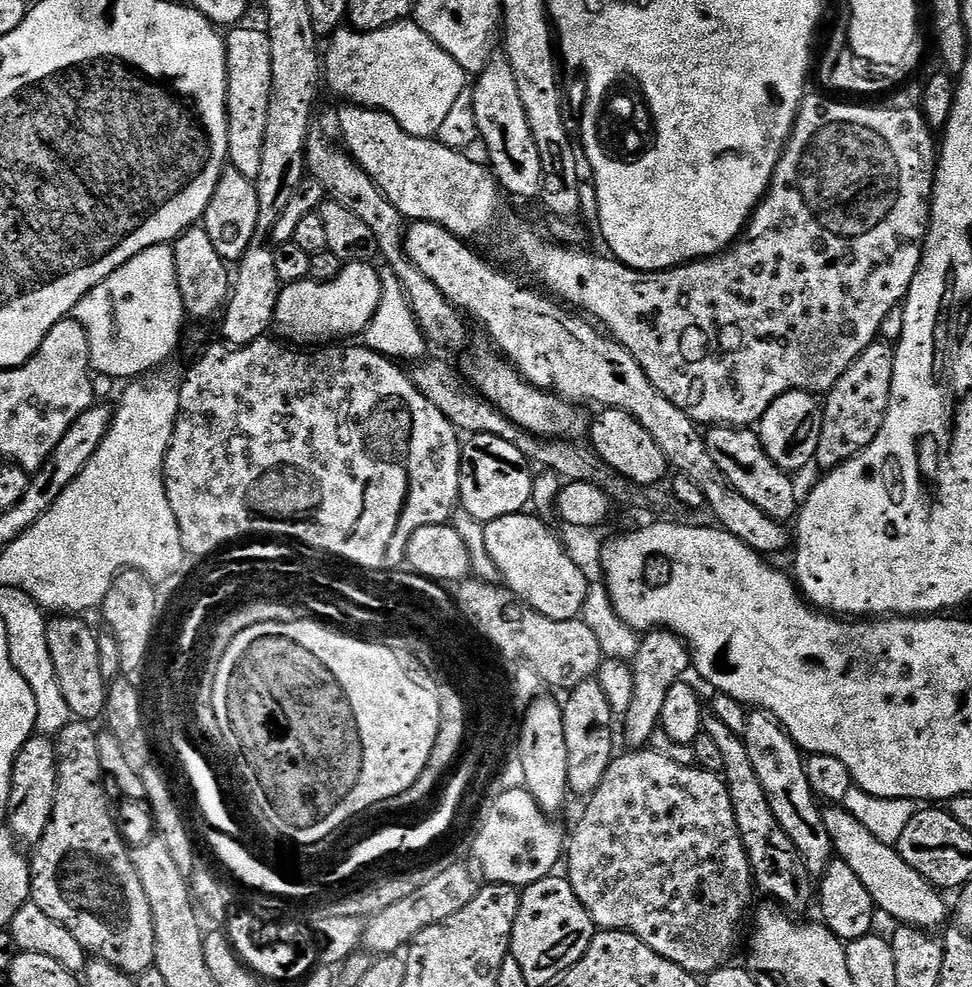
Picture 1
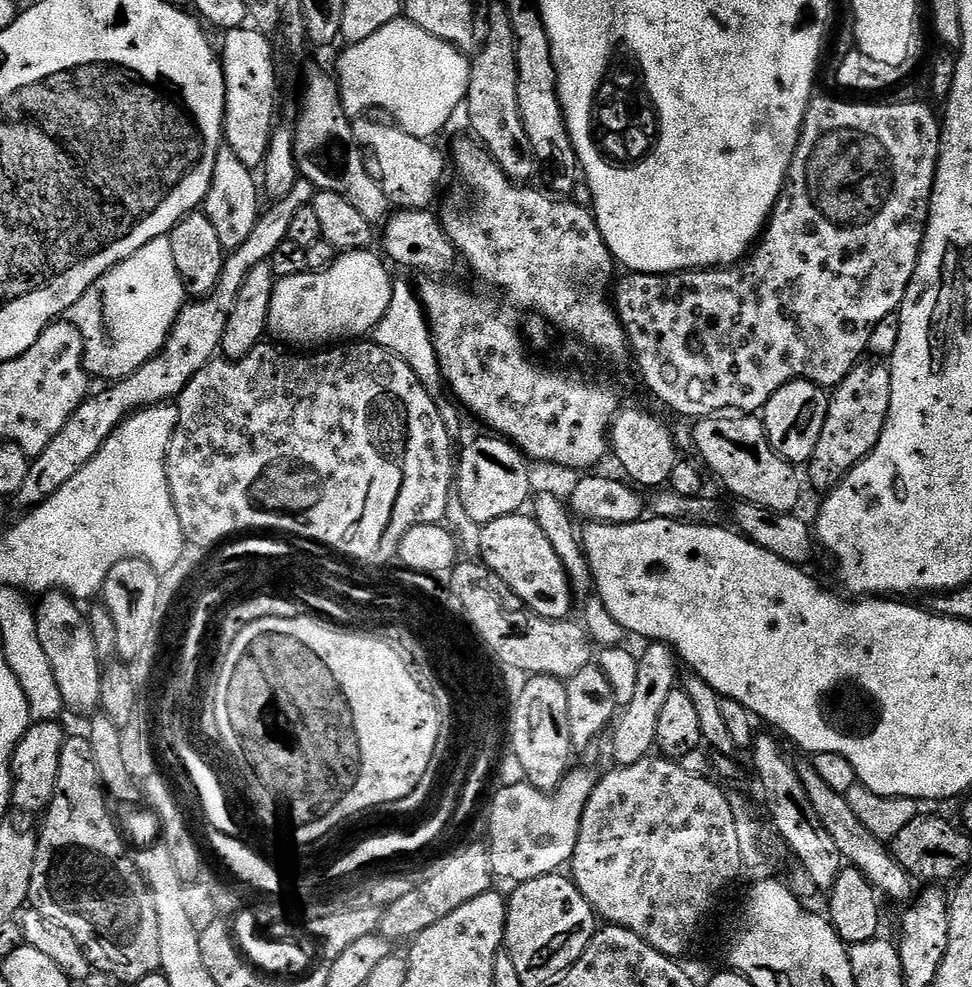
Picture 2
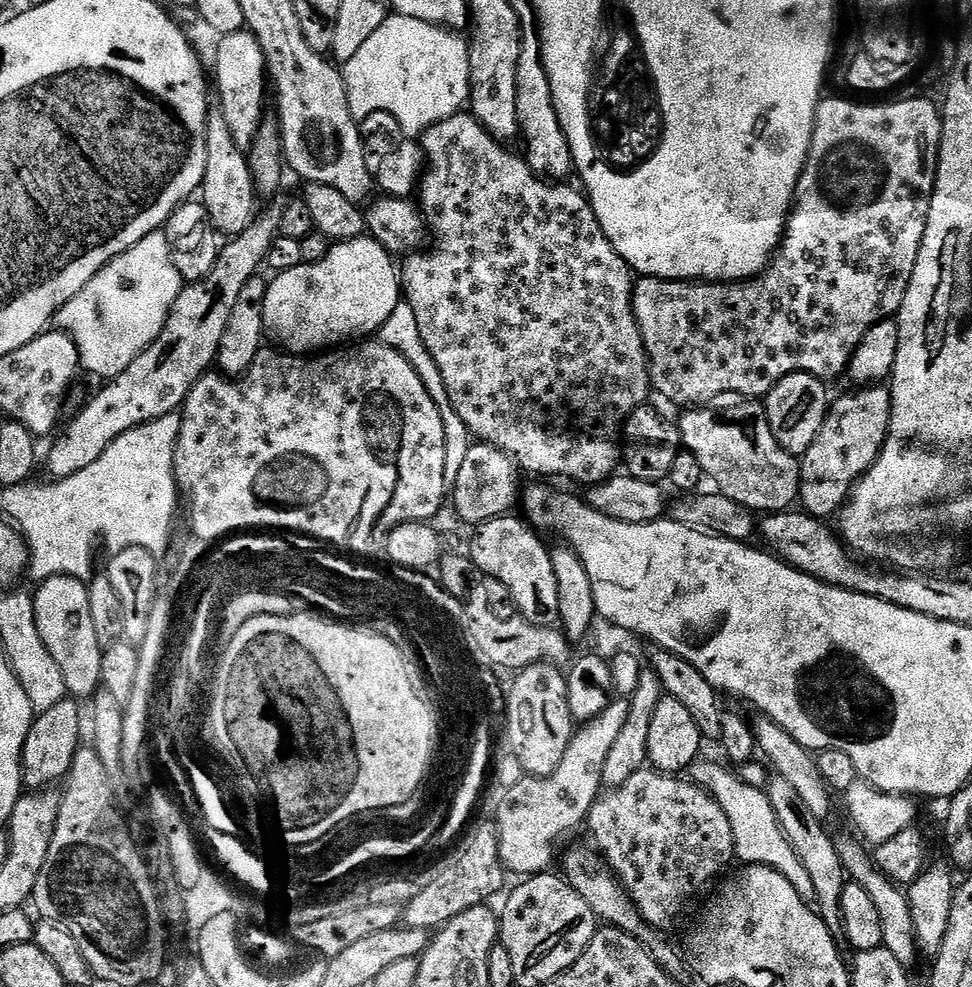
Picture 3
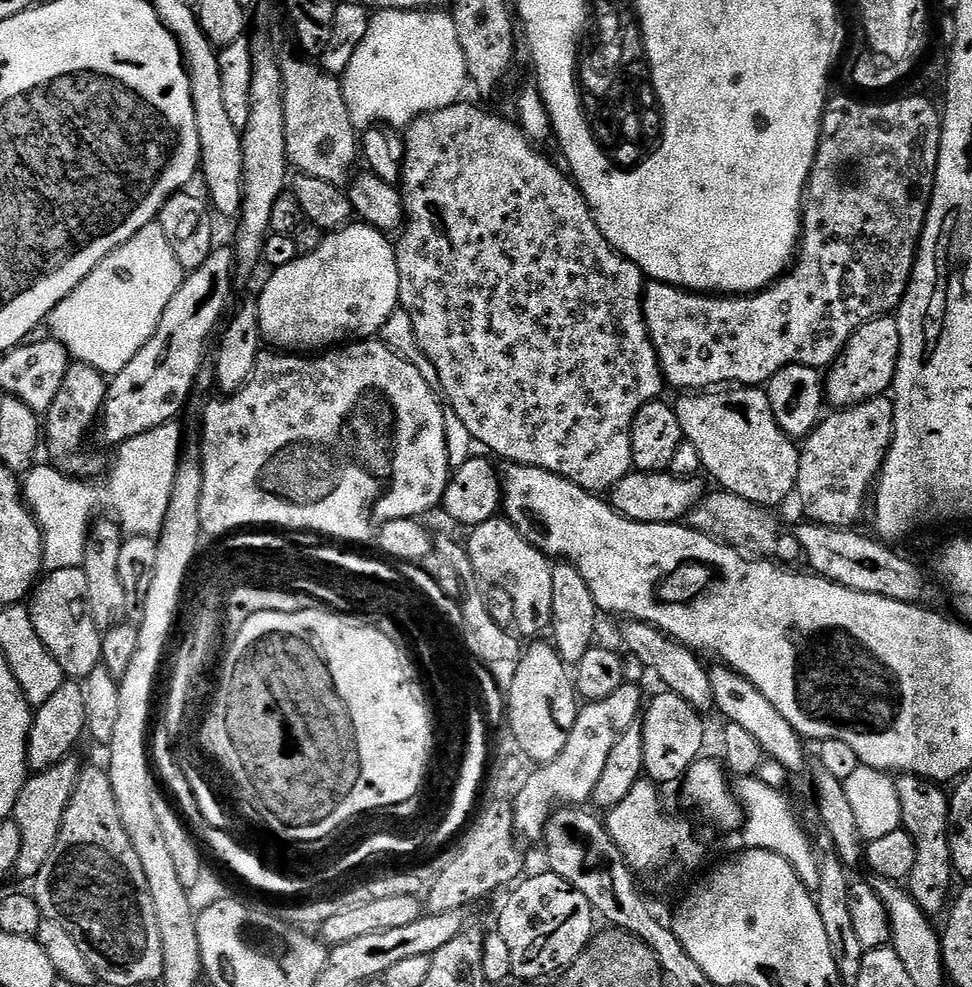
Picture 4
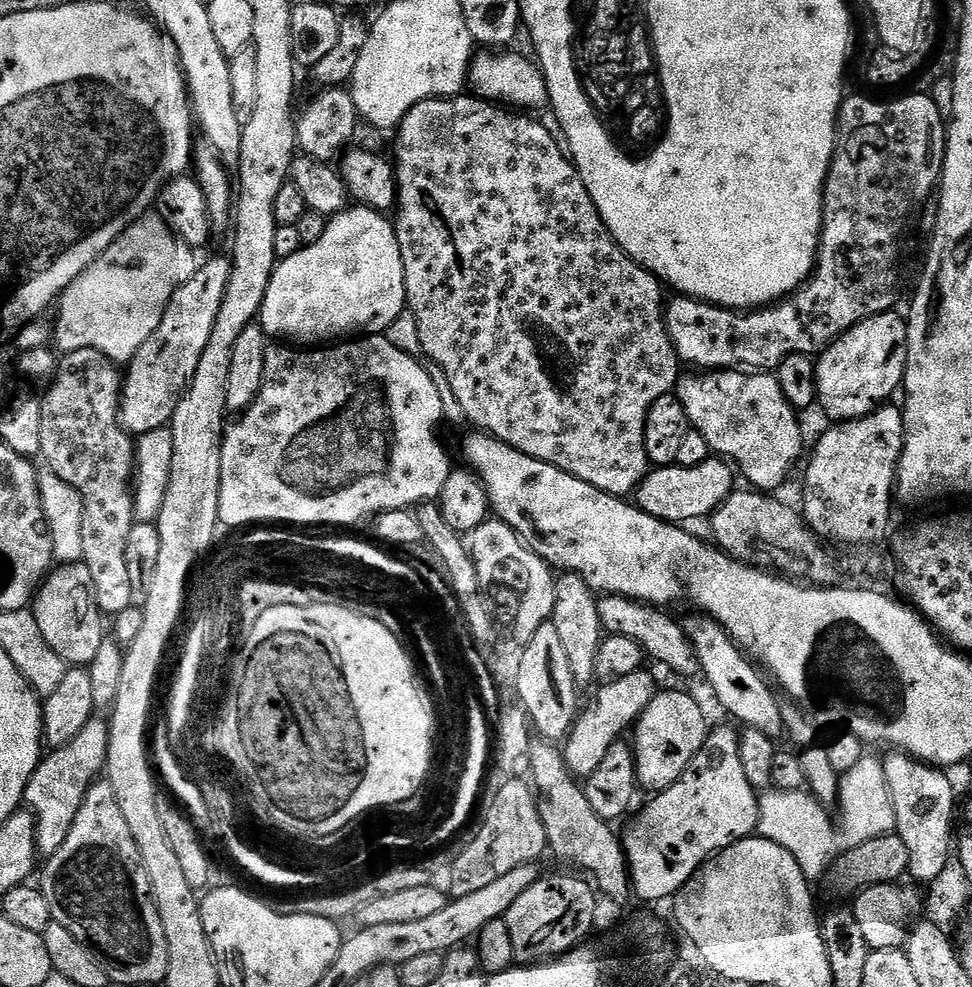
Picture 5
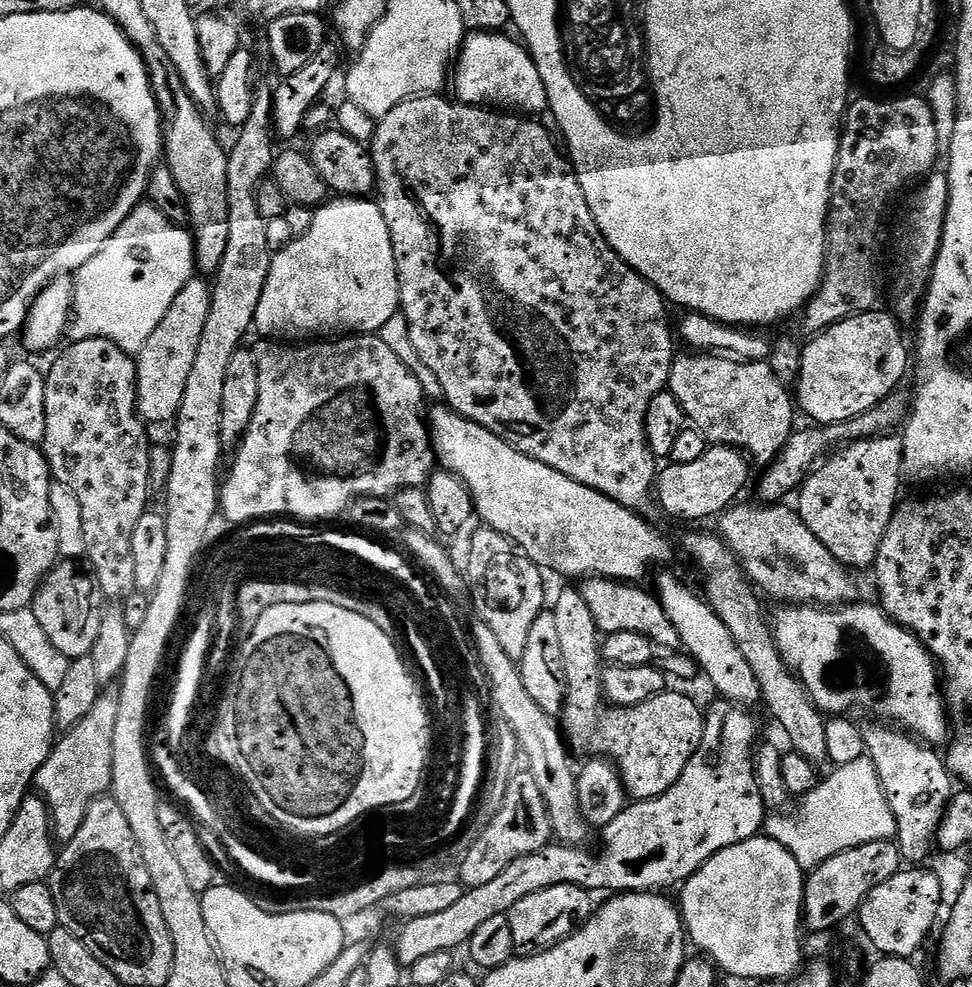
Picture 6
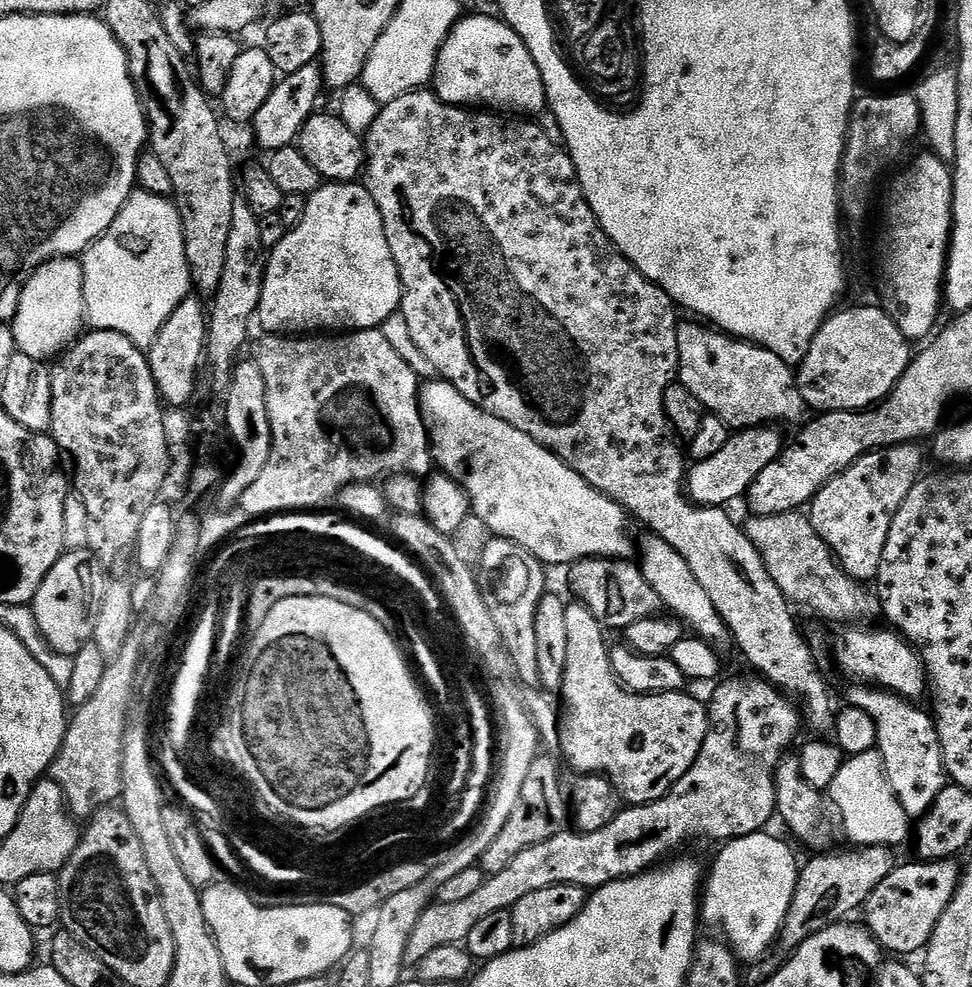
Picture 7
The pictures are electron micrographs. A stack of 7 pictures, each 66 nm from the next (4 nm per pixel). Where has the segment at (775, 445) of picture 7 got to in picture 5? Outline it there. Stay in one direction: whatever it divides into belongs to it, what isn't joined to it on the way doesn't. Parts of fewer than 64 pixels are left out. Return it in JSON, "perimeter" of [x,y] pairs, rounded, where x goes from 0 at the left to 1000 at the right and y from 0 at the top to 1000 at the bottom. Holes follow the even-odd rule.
{"perimeter":[[[729,464],[716,472],[675,472],[668,477],[652,499],[652,510],[665,521],[687,531],[707,532],[707,527],[731,524],[737,515],[755,497],[755,474],[744,464]]]}

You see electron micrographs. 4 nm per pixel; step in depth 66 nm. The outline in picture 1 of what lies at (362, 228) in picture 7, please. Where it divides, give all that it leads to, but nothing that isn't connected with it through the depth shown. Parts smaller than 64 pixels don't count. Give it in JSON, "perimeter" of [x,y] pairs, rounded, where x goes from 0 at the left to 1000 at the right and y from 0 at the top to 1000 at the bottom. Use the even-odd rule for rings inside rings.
{"perimeter":[[[358,265],[351,271],[350,277],[342,284],[327,286],[315,283],[291,289],[284,311],[283,335],[288,335],[293,340],[291,341],[293,345],[301,344],[296,347],[305,351],[333,351],[338,347],[357,345],[354,344],[357,340],[369,341],[377,334],[385,314],[389,312],[389,302],[392,301],[393,296],[391,277],[383,271],[384,268],[379,265]]]}

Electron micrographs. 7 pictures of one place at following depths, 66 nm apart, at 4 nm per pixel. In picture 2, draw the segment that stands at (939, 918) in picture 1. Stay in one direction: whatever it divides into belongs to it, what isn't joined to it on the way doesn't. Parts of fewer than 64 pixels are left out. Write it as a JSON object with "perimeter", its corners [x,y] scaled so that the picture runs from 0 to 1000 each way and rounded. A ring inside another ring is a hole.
{"perimeter":[[[834,772],[820,773],[819,783],[823,785],[825,796],[829,796],[829,804],[833,804],[833,813],[837,816],[842,830],[846,833],[846,837],[850,837],[854,849],[858,850],[858,855],[867,865],[869,872],[883,880],[908,909],[912,907],[918,912],[929,913],[928,915],[935,913],[940,906],[940,903],[938,904],[939,889],[918,867],[917,860],[901,846],[895,844],[895,841],[891,841],[887,829],[879,825],[871,805],[862,800],[854,800],[854,796],[850,796],[850,791],[842,784],[842,780]]]}

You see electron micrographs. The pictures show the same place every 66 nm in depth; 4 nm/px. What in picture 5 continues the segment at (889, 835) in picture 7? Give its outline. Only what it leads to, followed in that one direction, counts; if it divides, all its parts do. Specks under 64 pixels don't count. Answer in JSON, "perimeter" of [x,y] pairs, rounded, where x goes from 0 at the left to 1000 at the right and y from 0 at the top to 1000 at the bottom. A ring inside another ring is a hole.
{"perimeter":[[[891,764],[887,772],[883,772],[878,779],[865,785],[862,819],[868,822],[868,836],[865,837],[864,843],[860,840],[859,833],[852,828],[853,820],[843,815],[834,802],[790,800],[782,806],[780,843],[787,851],[808,859],[821,873],[832,893],[840,894],[873,859],[887,853],[895,853],[895,849],[915,846],[921,840],[922,826],[912,794],[908,769],[900,770],[897,764]]]}

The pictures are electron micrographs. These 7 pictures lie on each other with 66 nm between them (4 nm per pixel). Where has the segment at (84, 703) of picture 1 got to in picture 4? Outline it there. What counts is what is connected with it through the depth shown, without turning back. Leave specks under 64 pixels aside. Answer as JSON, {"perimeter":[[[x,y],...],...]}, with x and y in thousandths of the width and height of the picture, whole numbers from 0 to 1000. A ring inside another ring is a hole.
{"perimeter":[[[85,574],[52,576],[33,597],[28,618],[33,623],[35,638],[39,638],[39,646],[43,646],[47,659],[64,675],[67,686],[90,687],[98,677],[104,676],[107,645],[91,614]]]}

